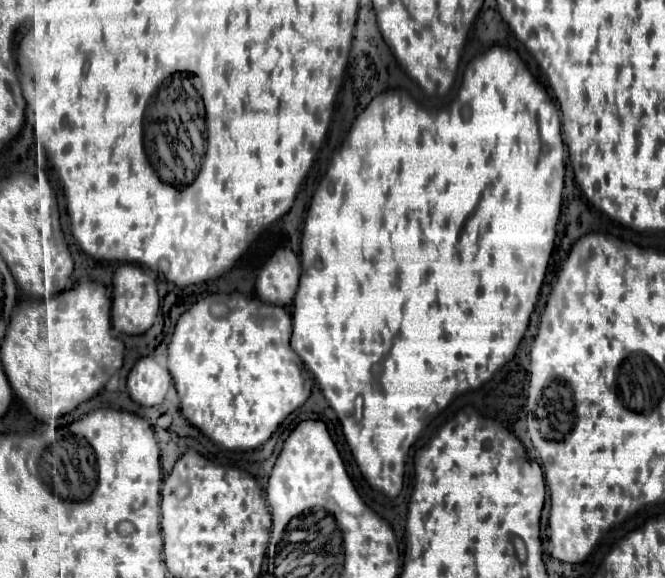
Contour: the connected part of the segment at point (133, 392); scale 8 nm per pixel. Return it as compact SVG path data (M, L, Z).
M153 357L139 359L127 377L127 393L141 407L161 405L171 385L173 377Z

